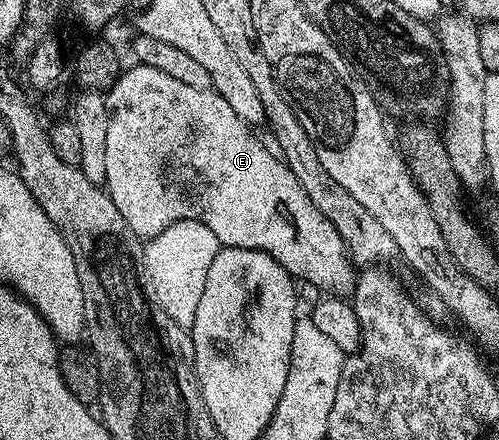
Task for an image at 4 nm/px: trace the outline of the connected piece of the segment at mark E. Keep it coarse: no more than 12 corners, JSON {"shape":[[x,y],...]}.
{"shape":[[137,63],[106,92],[138,238],[201,220],[357,287],[338,230],[220,93]]}

